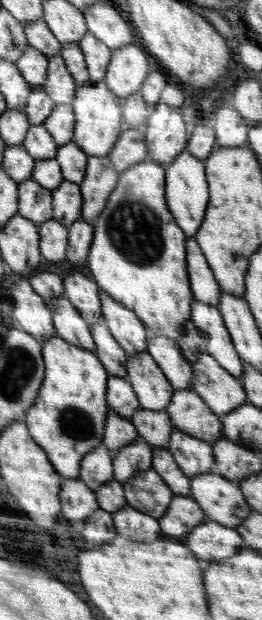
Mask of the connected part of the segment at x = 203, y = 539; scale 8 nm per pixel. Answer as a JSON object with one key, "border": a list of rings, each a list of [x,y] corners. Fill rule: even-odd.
{"border":[[[208,521],[198,524],[186,535],[186,547],[194,553],[194,557],[204,561],[220,561],[230,555],[236,555],[242,536],[238,535],[235,528],[222,527],[220,523]]]}

